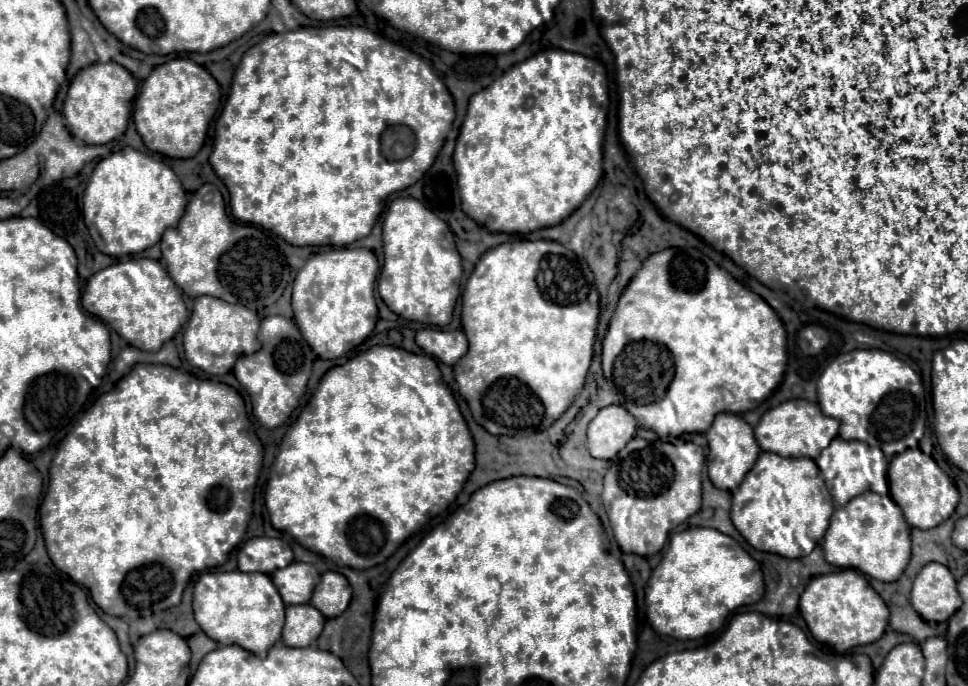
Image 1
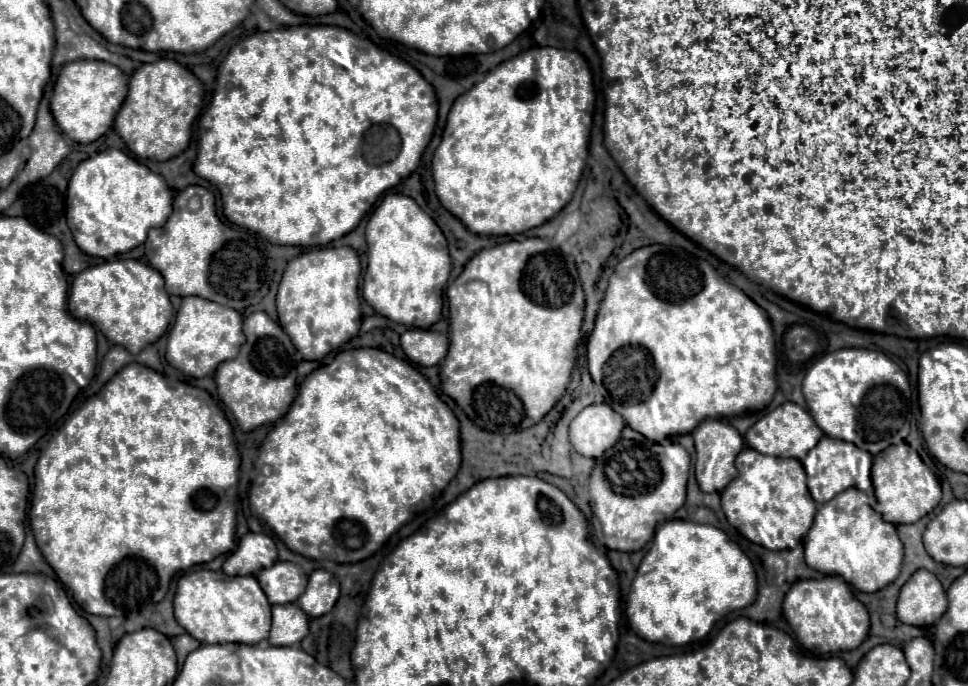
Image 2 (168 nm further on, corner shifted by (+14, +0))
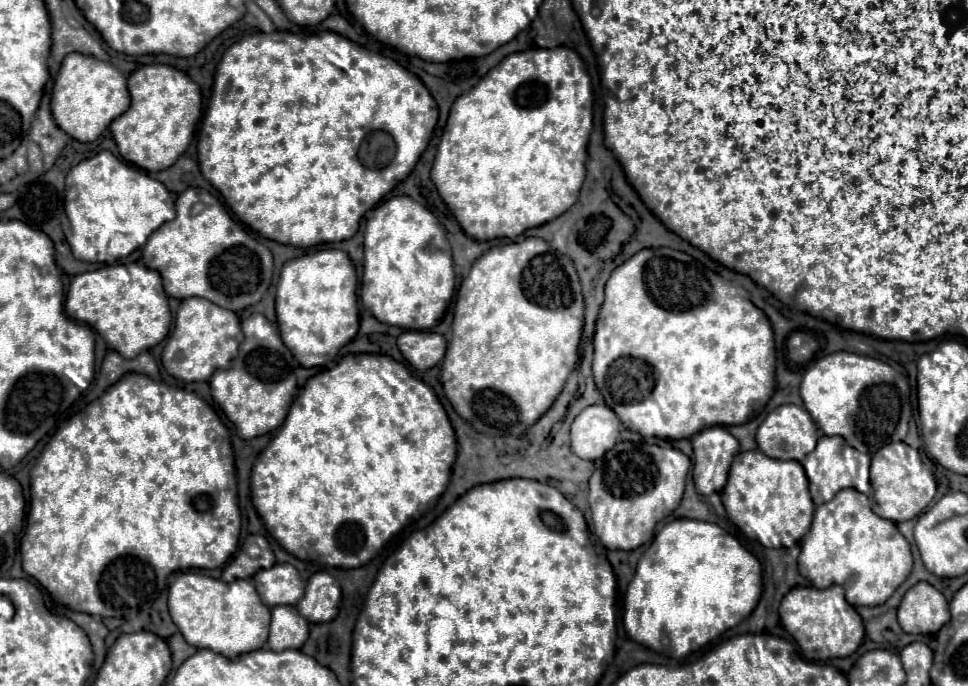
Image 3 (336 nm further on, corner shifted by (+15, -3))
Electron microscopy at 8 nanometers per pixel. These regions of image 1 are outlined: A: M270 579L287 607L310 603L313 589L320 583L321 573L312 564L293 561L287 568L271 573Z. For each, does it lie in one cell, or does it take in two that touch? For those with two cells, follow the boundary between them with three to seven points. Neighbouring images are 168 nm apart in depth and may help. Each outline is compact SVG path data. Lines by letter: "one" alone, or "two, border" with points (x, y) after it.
A: one

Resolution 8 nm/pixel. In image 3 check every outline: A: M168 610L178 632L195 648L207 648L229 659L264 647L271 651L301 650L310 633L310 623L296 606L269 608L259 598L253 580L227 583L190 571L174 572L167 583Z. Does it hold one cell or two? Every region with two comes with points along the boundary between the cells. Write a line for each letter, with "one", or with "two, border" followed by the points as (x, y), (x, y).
A: two, border (270, 608), (271, 616), (265, 646)

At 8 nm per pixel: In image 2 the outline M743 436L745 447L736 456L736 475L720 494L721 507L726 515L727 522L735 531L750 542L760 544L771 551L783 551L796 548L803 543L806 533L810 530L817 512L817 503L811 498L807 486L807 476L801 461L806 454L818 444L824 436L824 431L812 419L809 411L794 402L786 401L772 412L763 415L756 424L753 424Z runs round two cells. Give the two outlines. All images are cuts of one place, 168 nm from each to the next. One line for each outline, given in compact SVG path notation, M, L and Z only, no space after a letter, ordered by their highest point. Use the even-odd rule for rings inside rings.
M790 400L784 402L772 412L767 412L747 431L743 436L747 447L762 454L779 458L796 458L799 461L803 461L807 456L806 454L825 435L824 431L812 419L807 408L804 409Z
M745 446L736 456L737 473L735 478L730 480L720 494L721 507L729 525L750 542L760 544L771 551L793 549L802 544L806 533L810 530L818 507L806 487L807 476L802 465L801 461L796 458L770 456Z

